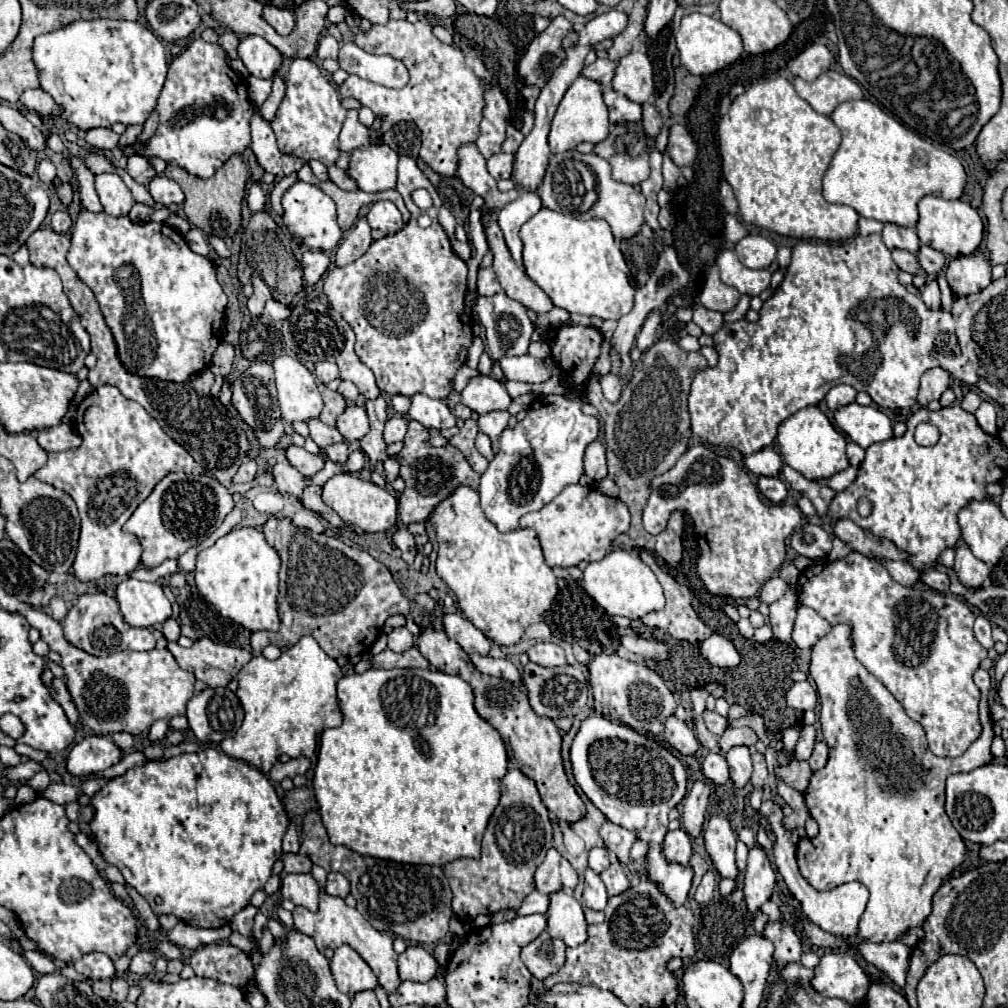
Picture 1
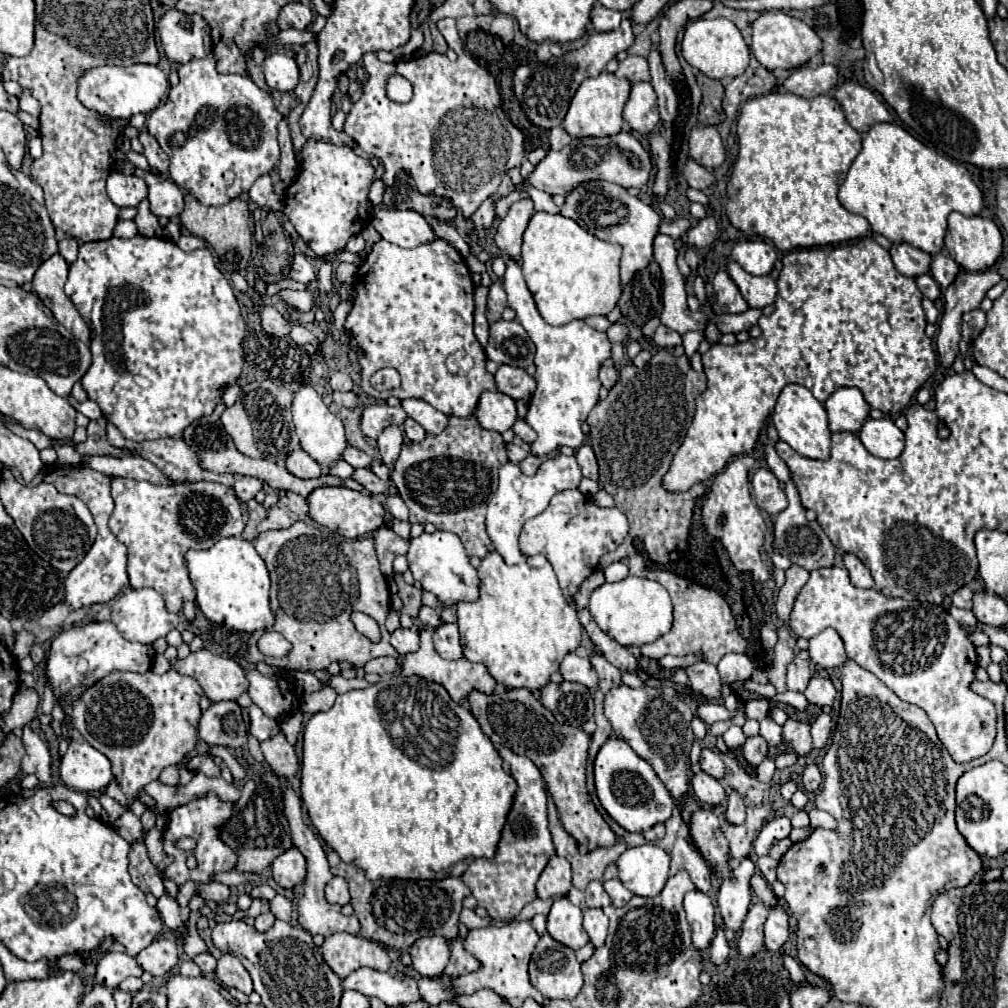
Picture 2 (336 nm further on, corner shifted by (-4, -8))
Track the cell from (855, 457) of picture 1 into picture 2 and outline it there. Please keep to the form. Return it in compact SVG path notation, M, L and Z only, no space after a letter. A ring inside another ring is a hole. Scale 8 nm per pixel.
M839 388L827 398L825 410L829 416L831 432L853 432L855 434L861 430L861 424L869 416L871 406L863 398L861 390Z

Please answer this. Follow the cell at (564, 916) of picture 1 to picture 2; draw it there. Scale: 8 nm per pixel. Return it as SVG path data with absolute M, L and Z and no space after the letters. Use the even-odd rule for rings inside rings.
M557 898L547 916L547 932L561 944L579 950L589 942L587 932L581 926L581 908L569 902L569 898Z

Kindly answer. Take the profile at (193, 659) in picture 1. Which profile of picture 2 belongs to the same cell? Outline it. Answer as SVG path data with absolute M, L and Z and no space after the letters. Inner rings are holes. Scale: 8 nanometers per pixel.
M209 650L191 652L187 658L177 660L173 668L185 676L193 676L205 696L213 702L237 700L249 686L243 668L229 660L211 654Z

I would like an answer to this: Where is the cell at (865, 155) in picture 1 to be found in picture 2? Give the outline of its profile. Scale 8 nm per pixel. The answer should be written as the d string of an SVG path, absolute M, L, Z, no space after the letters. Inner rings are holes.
M877 122L863 134L861 152L853 160L843 184L839 186L839 202L845 210L865 216L871 224L871 230L883 234L887 240L895 244L907 242L927 254L937 254L943 248L949 212L957 210L965 216L975 216L981 212L983 196L977 184L973 182L969 170L962 163L937 154L935 148L921 144L897 124Z

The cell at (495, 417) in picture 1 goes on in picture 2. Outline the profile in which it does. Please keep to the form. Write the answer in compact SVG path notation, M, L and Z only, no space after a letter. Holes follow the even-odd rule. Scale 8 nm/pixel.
M517 420L517 422L513 424L513 428L511 428L511 430L513 430L521 440L525 440L525 442L529 442L529 444L537 438L537 434L533 432L533 428L531 428L525 420Z

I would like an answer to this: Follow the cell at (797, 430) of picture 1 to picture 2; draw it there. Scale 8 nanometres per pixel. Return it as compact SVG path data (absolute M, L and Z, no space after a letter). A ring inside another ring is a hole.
M789 384L781 390L777 398L777 406L771 414L771 422L775 424L779 438L789 444L795 452L811 460L827 460L831 456L831 430L827 422L827 412L815 396L799 384Z

